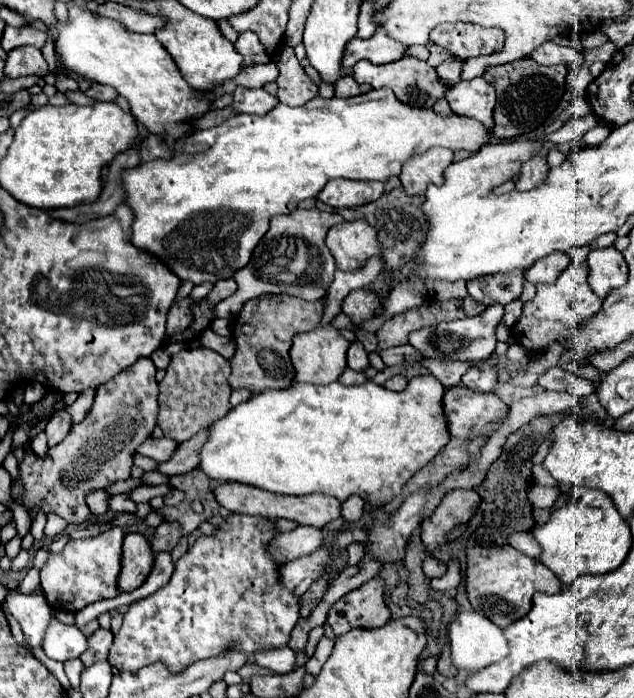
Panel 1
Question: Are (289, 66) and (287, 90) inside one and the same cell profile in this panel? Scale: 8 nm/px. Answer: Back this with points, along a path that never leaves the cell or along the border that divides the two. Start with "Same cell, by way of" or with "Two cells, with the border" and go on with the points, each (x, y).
Same cell, by way of (296, 79)

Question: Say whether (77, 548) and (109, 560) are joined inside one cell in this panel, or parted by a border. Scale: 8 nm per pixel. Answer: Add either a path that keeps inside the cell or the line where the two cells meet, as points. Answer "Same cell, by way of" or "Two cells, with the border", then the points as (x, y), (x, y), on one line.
Same cell, by way of (93, 554)

